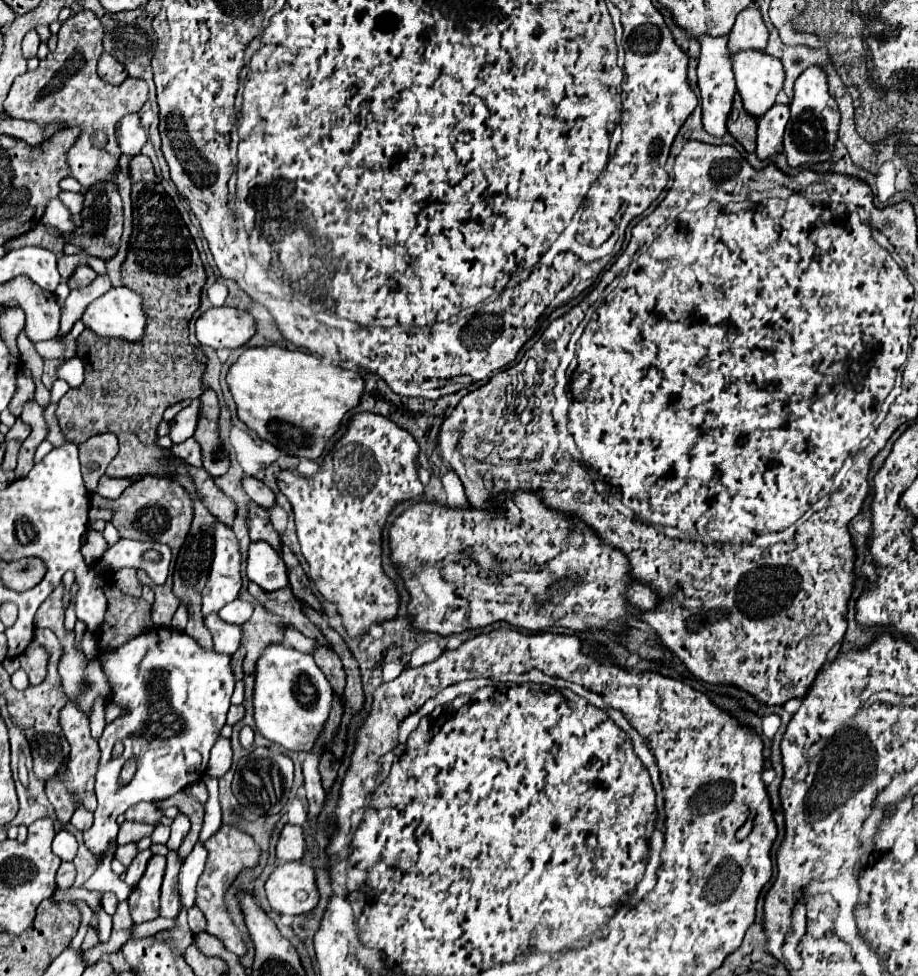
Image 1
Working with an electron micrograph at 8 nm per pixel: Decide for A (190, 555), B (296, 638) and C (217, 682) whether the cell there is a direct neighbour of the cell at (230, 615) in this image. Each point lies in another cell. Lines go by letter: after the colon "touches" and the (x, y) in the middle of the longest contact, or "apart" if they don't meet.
A: apart
B: apart
C: apart

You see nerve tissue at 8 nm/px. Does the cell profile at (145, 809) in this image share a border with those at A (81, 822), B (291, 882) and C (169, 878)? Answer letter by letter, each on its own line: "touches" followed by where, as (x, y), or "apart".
A: apart
B: apart
C: apart

